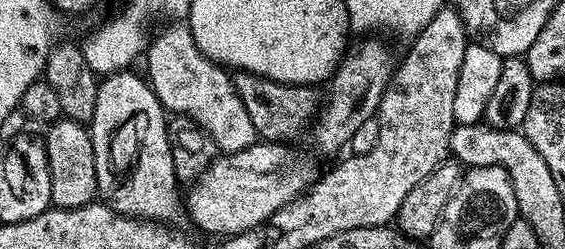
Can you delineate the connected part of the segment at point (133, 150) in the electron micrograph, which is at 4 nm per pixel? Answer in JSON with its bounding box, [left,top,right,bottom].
[88,69,183,221]

